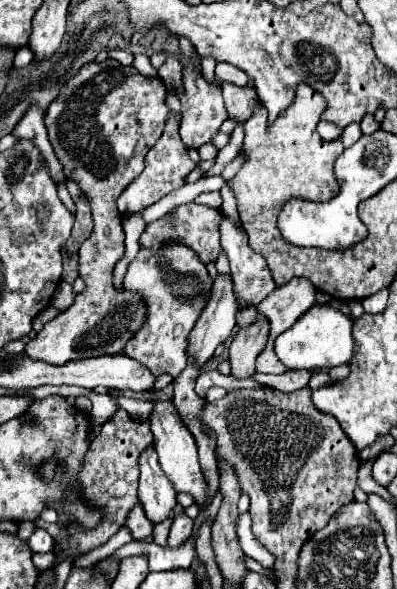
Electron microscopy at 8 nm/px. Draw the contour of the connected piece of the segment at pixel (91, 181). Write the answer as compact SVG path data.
M110 58L100 64L86 64L74 78L70 78L62 86L58 98L50 104L46 112L50 142L64 166L64 174L72 178L88 196L94 216L94 230L90 238L80 246L78 260L78 274L84 280L86 288L76 294L68 310L62 310L54 320L44 324L42 332L38 332L38 336L28 342L26 354L30 358L44 360L48 364L64 364L68 360L82 360L88 356L94 358L104 354L120 354L124 352L128 340L132 340L132 334L136 334L136 330L144 326L144 298L140 298L140 294L114 288L114 266L120 258L124 258L124 230L122 216L116 208L116 194L122 194L124 186L128 186L144 170L144 156L158 142L168 114L170 108L166 106L166 88L160 78L146 78L136 68L122 66L120 62Z

